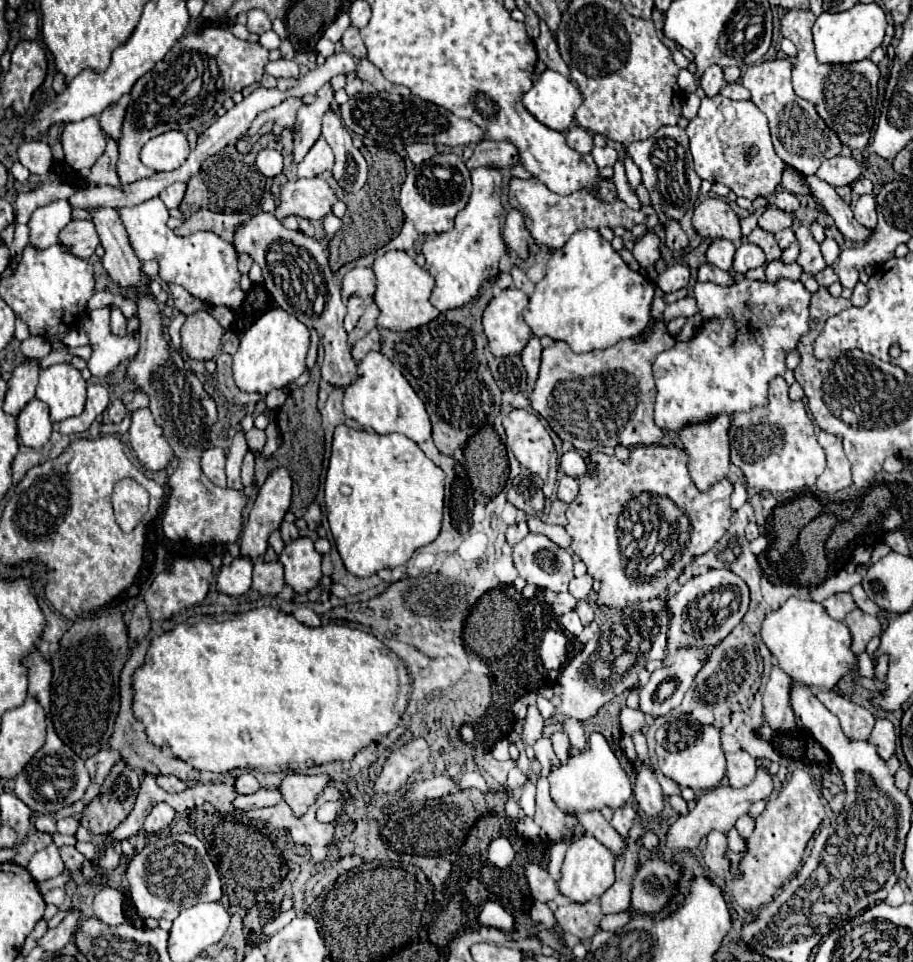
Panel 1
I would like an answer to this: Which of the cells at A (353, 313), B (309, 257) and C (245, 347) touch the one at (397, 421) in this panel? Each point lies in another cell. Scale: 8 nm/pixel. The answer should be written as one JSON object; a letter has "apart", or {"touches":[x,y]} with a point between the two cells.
{"A":"apart","B":{"touches":[354,376]},"C":"apart"}

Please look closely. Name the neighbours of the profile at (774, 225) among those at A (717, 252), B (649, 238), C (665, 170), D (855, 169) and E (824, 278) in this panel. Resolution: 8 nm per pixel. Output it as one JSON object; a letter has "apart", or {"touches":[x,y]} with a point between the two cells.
{"A":"apart","B":"apart","C":"apart","D":"apart","E":"apart"}

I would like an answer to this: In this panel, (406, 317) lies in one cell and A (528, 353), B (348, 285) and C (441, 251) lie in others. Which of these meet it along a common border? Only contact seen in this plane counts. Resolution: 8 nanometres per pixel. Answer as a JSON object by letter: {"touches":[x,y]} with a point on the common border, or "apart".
{"A":"apart","B":{"touches":[375,282]},"C":{"touches":[432,288]}}

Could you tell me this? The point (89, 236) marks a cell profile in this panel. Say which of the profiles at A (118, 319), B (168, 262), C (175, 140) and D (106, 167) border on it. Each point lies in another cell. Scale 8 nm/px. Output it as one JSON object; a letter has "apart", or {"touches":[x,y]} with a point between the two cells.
{"A":"apart","B":"apart","C":"apart","D":"apart"}

